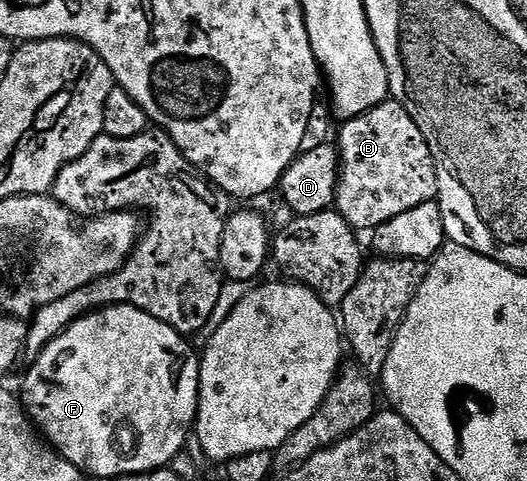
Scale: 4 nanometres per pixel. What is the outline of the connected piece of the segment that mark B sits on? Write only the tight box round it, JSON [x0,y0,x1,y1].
[336,98,438,230]

